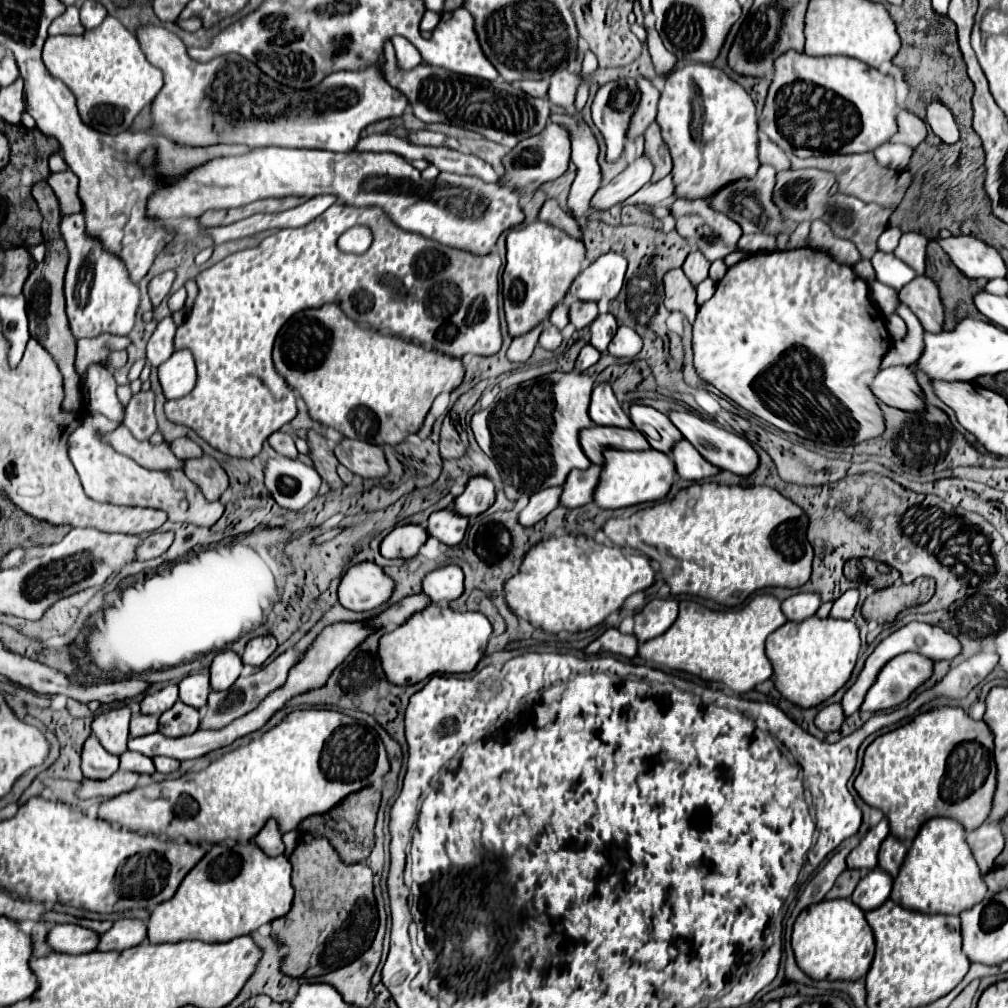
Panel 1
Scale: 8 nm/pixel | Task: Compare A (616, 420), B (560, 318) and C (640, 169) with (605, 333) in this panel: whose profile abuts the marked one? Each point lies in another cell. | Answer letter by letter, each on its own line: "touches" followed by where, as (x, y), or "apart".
A: apart
B: apart
C: apart

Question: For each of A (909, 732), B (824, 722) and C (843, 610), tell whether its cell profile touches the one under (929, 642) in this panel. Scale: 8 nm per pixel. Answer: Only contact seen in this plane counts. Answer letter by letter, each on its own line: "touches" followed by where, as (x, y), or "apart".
A: apart
B: touches (843, 709)
C: apart

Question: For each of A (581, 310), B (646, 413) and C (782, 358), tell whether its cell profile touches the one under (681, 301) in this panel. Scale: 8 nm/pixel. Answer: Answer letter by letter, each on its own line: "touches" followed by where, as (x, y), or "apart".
A: apart
B: apart
C: touches (696, 314)

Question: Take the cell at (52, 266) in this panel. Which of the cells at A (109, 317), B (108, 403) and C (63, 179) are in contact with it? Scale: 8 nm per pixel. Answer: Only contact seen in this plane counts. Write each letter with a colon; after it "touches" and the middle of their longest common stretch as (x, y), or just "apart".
A: touches (63, 289)
B: touches (81, 394)
C: touches (55, 196)

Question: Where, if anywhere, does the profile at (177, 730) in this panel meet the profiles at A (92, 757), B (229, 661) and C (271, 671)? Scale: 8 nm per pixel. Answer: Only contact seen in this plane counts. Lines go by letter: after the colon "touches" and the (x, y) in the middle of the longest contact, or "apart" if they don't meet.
A: apart
B: apart
C: touches (199, 720)

